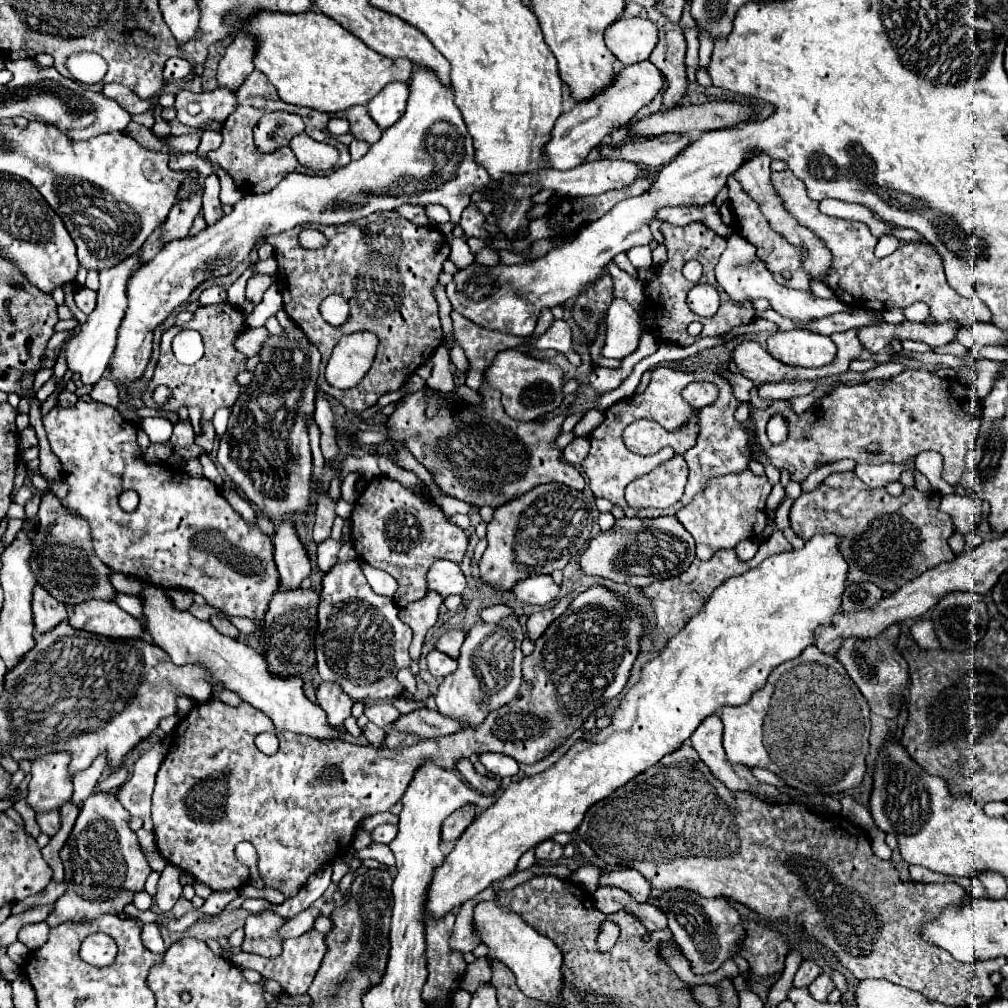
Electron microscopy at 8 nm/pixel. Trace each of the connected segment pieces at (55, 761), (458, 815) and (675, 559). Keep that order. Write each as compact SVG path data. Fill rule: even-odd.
M56 752L46 754L32 762L32 780L28 784L26 802L38 812L60 810L66 800L72 798L72 780L68 776L70 754Z
M468 804L468 806L462 806L458 808L456 812L452 812L446 820L444 820L444 826L442 826L442 840L450 842L450 840L456 840L466 828L468 824L474 820L476 816L476 806Z
M676 516L662 518L624 518L618 520L610 532L592 538L580 558L580 568L586 574L606 576L614 582L634 586L650 586L652 582L674 578L682 574L696 558L696 544L692 534L678 522Z

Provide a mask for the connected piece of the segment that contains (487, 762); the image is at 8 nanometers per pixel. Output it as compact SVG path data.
M482 754L480 756L480 762L486 766L488 772L492 772L494 776L516 776L518 774L518 762L510 756L504 756L504 754Z

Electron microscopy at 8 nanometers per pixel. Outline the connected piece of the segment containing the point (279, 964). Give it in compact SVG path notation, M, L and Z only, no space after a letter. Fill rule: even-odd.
M316 928L314 930L308 930L306 934L298 936L298 938L288 938L282 942L282 952L280 956L276 958L262 958L262 956L256 956L256 954L246 954L246 952L240 952L236 956L232 956L232 962L238 966L238 968L250 968L250 970L256 970L260 972L266 980L276 980L280 982L282 990L290 996L296 996L296 994L306 994L306 990L310 988L310 982L314 980L318 968L320 968L321 962L324 958L324 952L326 952L327 946L324 944L324 934L320 934Z

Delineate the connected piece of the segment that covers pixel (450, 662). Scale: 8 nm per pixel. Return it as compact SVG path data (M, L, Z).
M432 650L432 652L426 656L426 660L428 660L428 670L430 670L432 676L444 678L444 676L452 674L452 672L458 668L456 660L450 658L450 656L446 656L446 654L442 654L440 650Z

